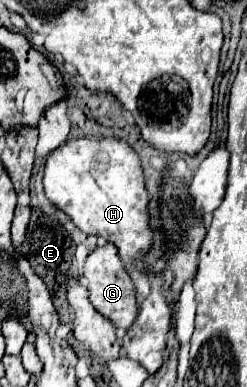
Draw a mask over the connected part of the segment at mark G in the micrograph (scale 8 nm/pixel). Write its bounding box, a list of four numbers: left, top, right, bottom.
[84,243,138,329]

